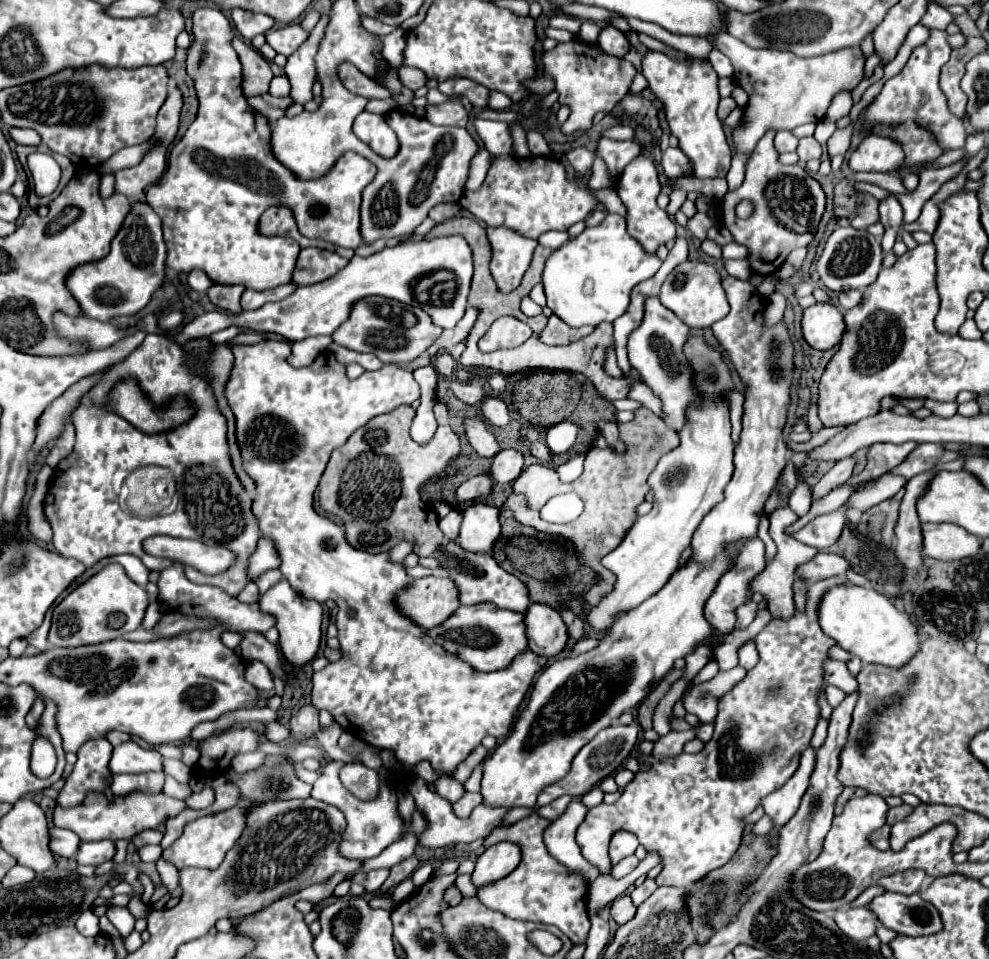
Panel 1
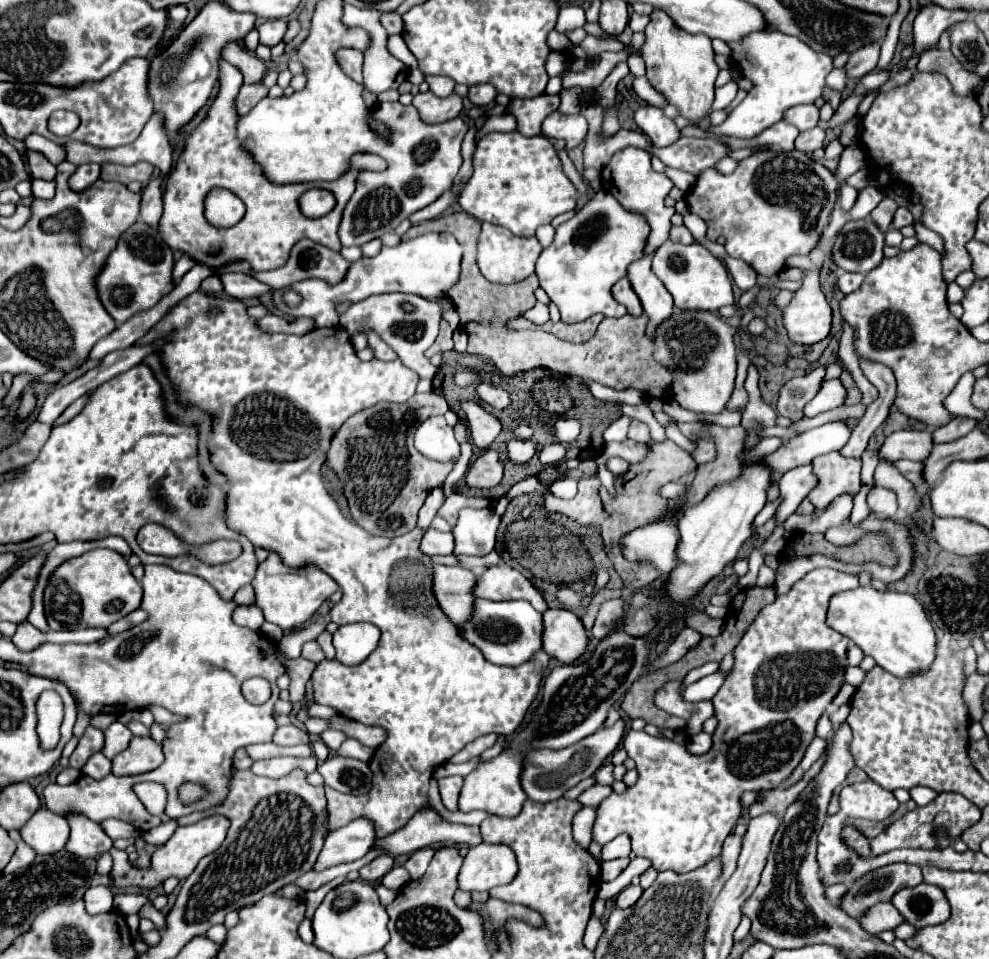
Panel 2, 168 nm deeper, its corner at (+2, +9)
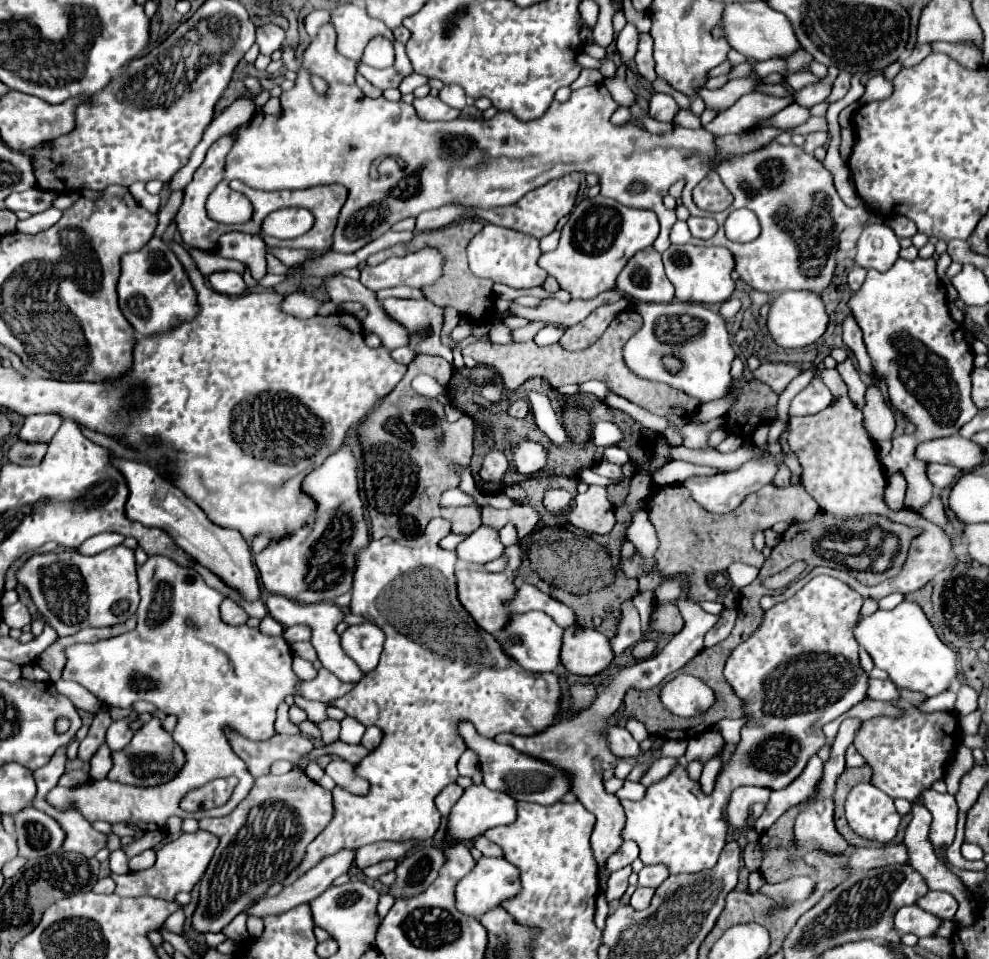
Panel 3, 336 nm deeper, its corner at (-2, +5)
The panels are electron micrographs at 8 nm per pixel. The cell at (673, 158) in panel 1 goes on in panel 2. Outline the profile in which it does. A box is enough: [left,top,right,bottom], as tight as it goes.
[635,105,681,147]

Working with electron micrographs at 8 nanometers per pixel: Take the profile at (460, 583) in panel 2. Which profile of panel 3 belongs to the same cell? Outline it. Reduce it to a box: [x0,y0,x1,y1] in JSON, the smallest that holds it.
[457,569,517,633]

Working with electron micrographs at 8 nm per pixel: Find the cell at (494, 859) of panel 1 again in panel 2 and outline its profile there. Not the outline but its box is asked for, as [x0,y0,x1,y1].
[459,843,517,891]

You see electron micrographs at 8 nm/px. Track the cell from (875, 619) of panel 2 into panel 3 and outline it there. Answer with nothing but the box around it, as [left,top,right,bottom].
[853,601,957,697]

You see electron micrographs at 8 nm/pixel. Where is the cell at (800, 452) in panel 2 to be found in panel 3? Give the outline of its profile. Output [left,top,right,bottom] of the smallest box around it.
[683,453,783,513]

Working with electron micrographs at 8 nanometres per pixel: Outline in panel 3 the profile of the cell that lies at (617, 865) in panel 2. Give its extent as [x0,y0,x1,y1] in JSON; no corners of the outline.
[605,867,631,901]

